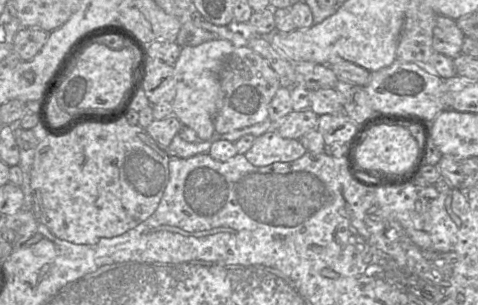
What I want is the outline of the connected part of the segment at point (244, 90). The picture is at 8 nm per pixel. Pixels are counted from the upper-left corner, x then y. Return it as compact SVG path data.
M248 46L235 47L226 58L220 72L219 105L214 116L215 134L208 140L190 142L175 136L166 148L171 157L190 158L208 154L211 144L216 140L229 140L229 136L268 119L269 104L281 88L279 77L267 60Z

